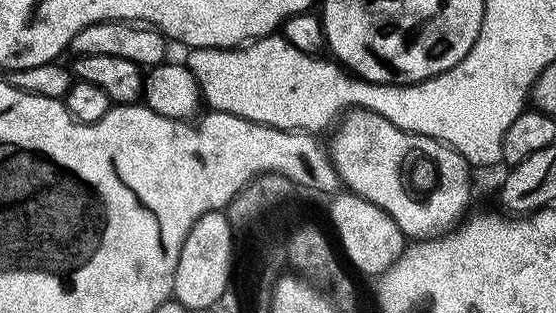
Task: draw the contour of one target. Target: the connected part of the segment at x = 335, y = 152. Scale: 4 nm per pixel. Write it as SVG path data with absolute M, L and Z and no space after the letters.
M354 109L339 122L340 134L330 141L332 162L341 182L353 194L368 200L375 207L386 211L408 239L427 241L453 232L469 216L472 205L473 166L458 151L422 135L414 135L394 127L382 115L374 115L365 109Z

